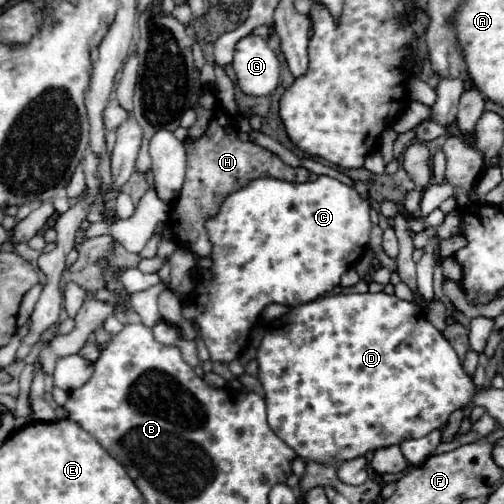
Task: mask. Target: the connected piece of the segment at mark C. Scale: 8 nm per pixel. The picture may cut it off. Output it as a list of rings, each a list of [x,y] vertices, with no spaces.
[[[320,176],[316,182],[304,184],[260,178],[230,194],[220,206],[218,216],[206,222],[210,240],[214,244],[210,256],[214,260],[214,266],[210,268],[214,278],[206,280],[196,290],[196,296],[188,298],[182,308],[184,316],[198,324],[200,336],[210,352],[210,360],[232,362],[238,358],[242,350],[240,338],[254,328],[258,316],[268,304],[298,306],[316,300],[320,294],[339,285],[341,275],[347,270],[344,269],[344,257],[356,252],[354,257],[358,258],[366,250],[372,228],[368,212],[368,200],[360,198],[354,188],[330,176]]]

